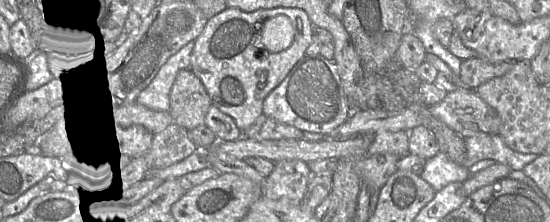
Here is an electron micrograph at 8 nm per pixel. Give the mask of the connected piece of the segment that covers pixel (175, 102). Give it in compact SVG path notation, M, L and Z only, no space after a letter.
M190 68L180 69L170 91L169 112L174 123L187 130L204 124L211 104L201 80Z

